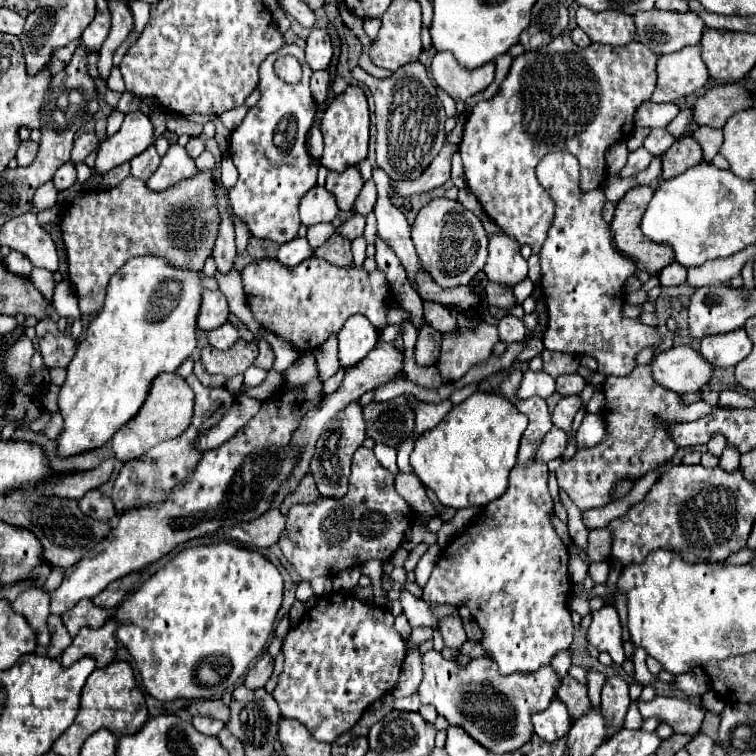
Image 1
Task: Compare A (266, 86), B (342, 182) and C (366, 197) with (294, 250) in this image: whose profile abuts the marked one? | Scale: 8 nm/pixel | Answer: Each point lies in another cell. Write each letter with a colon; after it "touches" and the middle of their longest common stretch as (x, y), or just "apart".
A: touches (289, 240)
B: apart
C: apart

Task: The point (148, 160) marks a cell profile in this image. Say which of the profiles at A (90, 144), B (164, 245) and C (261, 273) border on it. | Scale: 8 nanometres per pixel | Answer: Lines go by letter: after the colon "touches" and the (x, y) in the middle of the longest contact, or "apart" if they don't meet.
A: apart
B: touches (138, 178)
C: apart

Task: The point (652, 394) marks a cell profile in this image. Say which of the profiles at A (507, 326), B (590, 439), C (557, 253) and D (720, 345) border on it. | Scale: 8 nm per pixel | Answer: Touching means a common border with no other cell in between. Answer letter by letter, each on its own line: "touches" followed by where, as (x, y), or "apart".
A: apart
B: touches (603, 440)
C: touches (622, 375)
D: apart

